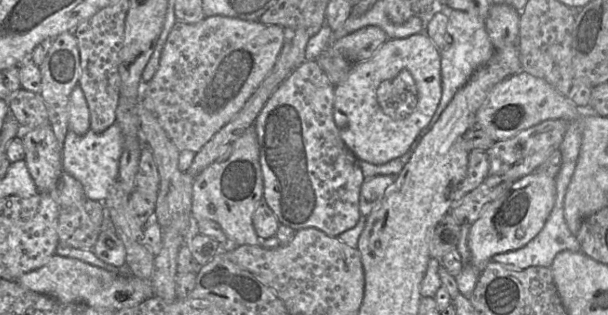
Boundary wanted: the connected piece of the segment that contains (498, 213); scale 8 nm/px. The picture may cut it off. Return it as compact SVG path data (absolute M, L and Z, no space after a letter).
M533 172L515 180L498 198L488 203L469 229L471 259L455 277L459 293L469 298L480 273L494 255L520 249L535 238L547 221L555 198L555 178Z

